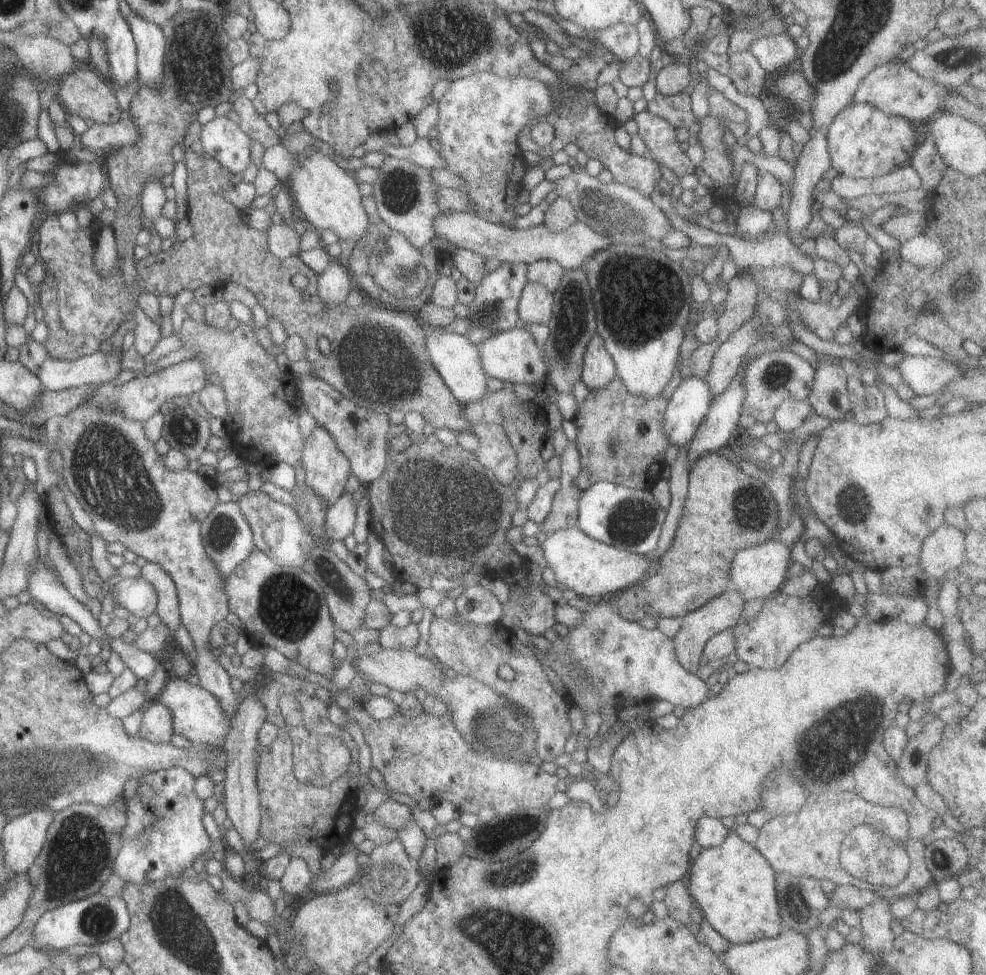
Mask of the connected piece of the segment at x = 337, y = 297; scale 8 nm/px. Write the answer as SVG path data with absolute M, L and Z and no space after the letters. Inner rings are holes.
M331 259L328 267L316 275L316 293L323 307L343 303L351 286L347 268L335 259Z

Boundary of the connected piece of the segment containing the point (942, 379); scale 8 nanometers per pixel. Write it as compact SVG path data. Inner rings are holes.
M904 354L895 370L914 395L934 395L943 390L945 384L962 376L960 365L953 365L948 359L931 356Z

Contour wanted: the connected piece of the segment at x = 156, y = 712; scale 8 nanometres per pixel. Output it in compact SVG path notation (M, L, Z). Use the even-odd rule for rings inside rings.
M150 700L149 706L140 712L140 723L135 736L152 743L169 743L171 734L170 712L156 700Z

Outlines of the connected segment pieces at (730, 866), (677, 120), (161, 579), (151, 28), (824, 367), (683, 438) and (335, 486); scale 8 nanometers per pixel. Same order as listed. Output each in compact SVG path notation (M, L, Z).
M729 831L721 844L701 848L689 866L687 892L716 934L730 944L778 936L783 931L775 900L775 873L761 854Z
M688 92L673 95L660 95L656 93L653 99L646 102L652 115L662 118L672 128L685 128L696 122L689 108Z
M147 561L140 568L140 576L151 583L156 594L156 607L154 613L160 622L168 626L172 632L179 626L177 593L171 577L155 563Z
M133 12L124 19L136 48L136 80L139 86L157 87L162 82L165 50L161 29Z
M819 357L814 366L809 395L804 401L811 406L813 413L829 421L842 420L851 410L846 390L846 375L837 361Z
M685 376L680 380L663 413L662 427L669 444L679 448L691 441L712 397L704 379Z
M319 425L304 440L299 464L305 471L305 487L314 491L326 508L342 495L350 475L349 461L337 450L331 435Z

